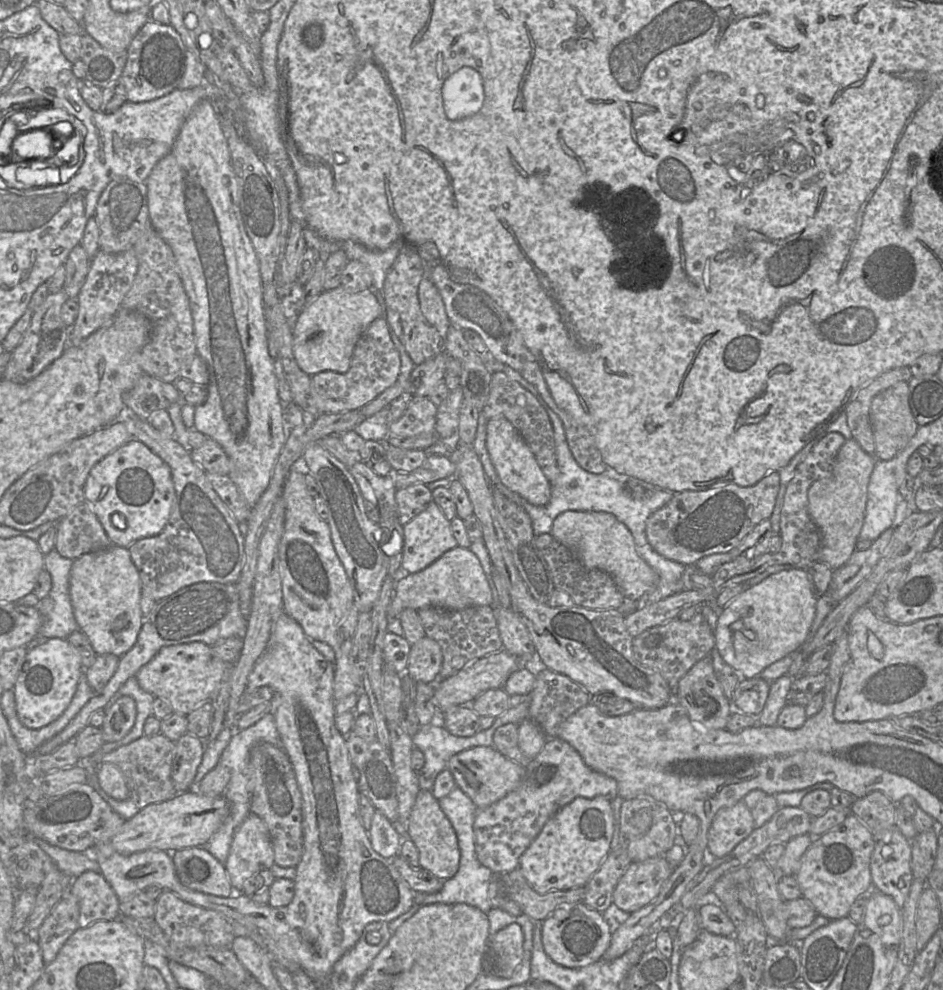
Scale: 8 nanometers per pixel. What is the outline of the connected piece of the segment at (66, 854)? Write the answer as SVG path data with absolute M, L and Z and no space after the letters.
M28 833L27 835L33 838L37 842L39 847L52 858L57 868L61 872L66 874L68 878L76 878L86 871L99 872L99 863L95 859L93 859L93 857L89 853L69 851L69 850L60 848L58 846L51 845L48 842L42 839L36 838L34 836L31 836Z

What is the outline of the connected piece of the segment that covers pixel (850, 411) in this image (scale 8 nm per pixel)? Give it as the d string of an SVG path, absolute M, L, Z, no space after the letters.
M900 367L885 372L862 387L848 404L844 413L852 438L871 456L875 453L875 443L869 420L869 410L873 398L898 382L908 382L913 377L909 367Z

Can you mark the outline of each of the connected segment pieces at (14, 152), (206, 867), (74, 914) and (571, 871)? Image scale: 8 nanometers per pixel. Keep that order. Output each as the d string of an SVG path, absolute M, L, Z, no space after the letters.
M37 129L29 134L20 135L11 144L11 150L7 158L12 162L19 162L22 159L19 155L23 152L35 153L39 158L49 158L56 151L56 141L58 140L55 129Z
M202 847L171 853L177 875L186 887L218 897L235 894L224 864Z
M68 887L66 891L66 895L63 897L63 899L53 908L49 916L44 920L42 925L38 928L36 933L34 934L34 939L38 942L41 952L42 952L42 957L44 963L47 965L50 962L52 962L61 947L64 945L64 943L67 941L67 939L77 930L79 929L79 915L80 915L80 907L78 903L78 899L71 895L68 892Z
M604 797L574 799L547 821L538 836L521 855L518 869L529 885L539 894L584 887L612 850L613 820L614 815L609 799Z

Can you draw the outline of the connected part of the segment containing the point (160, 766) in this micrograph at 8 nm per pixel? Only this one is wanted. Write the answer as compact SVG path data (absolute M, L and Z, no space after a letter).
M159 733L154 736L143 735L129 744L106 753L101 757L101 762L115 764L120 769L129 789L129 798L138 809L143 809L150 804L168 800L176 794L171 777L174 754L175 743Z

